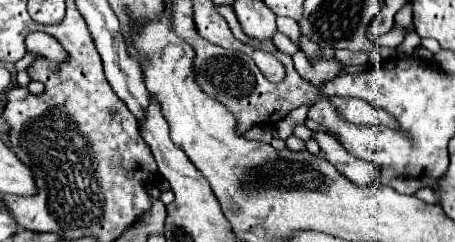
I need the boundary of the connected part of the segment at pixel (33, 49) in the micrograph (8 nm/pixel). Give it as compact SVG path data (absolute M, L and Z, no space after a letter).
M31 33L31 35L27 35L25 47L27 47L27 53L43 55L43 57L53 59L53 61L63 61L65 59L63 47L47 33Z

